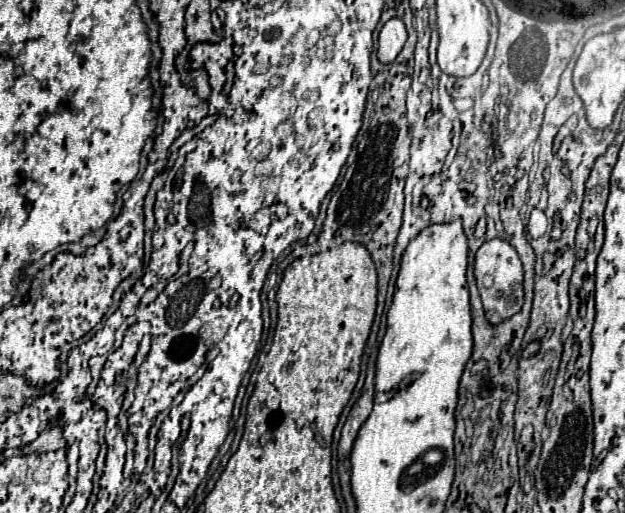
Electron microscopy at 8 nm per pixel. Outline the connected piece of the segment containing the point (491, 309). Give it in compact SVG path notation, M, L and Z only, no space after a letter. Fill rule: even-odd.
M492 239L486 241L478 251L476 251L476 259L474 259L474 277L478 283L478 291L484 303L484 313L486 319L492 327L500 325L504 319L510 319L514 313L520 311L522 301L524 301L524 291L522 291L522 263L518 259L518 253L510 247L510 243L502 241L502 239ZM486 275L492 275L494 283L490 287L482 285L482 279Z

